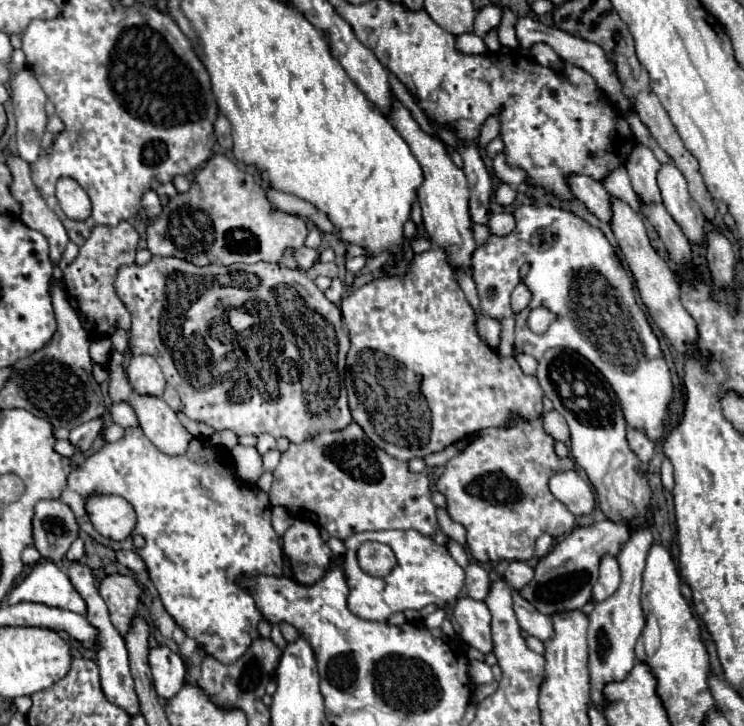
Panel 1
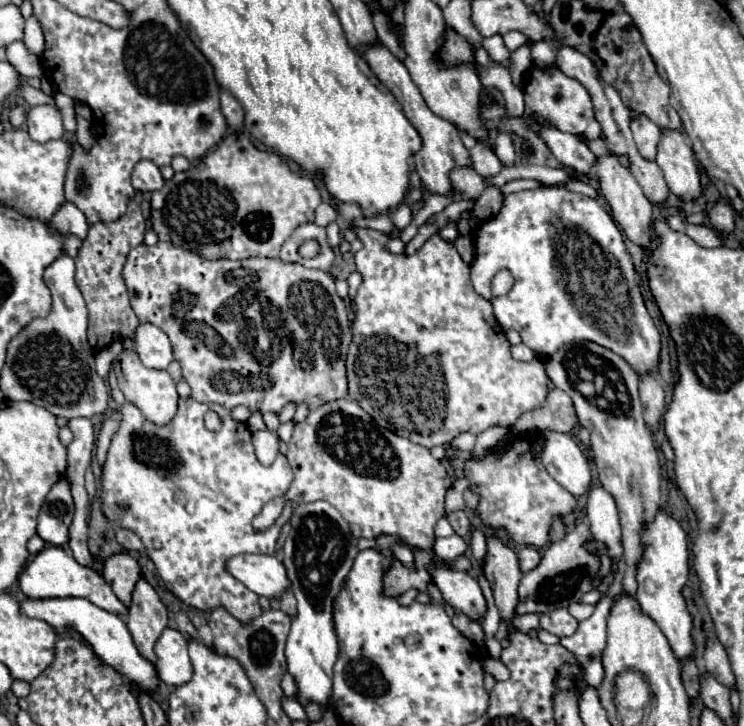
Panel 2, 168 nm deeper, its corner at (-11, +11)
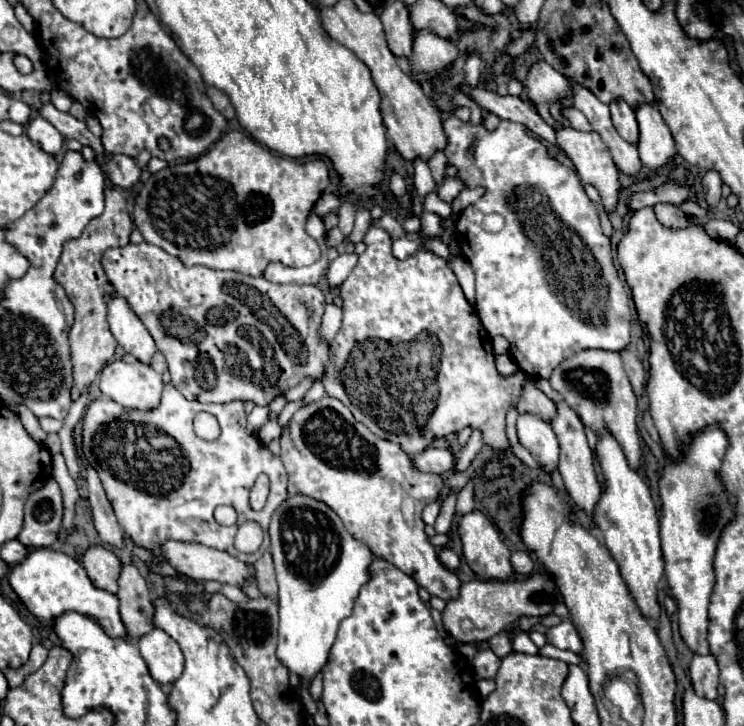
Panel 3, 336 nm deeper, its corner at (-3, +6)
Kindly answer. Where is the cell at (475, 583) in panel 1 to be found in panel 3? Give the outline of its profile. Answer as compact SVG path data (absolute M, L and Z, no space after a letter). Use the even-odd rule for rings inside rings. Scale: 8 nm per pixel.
M469 481L467 485L458 493L458 503L456 503L456 515L464 517L466 513L474 511L474 481Z

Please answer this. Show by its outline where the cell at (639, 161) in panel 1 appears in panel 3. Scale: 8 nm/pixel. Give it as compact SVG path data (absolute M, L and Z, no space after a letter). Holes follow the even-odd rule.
M614 101L614 103L610 103L610 113L612 113L612 121L614 121L614 127L620 133L620 137L624 141L636 145L640 129L638 129L634 109L626 101Z

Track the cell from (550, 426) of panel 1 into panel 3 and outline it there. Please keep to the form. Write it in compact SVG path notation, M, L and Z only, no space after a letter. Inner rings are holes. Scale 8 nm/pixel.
M528 379L518 401L518 413L536 413L536 417L540 417L542 421L552 423L556 419L556 401L536 389L534 381Z

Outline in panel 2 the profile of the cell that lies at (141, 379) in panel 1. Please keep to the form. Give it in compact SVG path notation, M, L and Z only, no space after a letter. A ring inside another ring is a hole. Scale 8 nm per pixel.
M144 322L136 328L134 350L140 356L142 364L148 368L166 370L166 366L172 362L172 346L170 346L168 336L150 322Z

